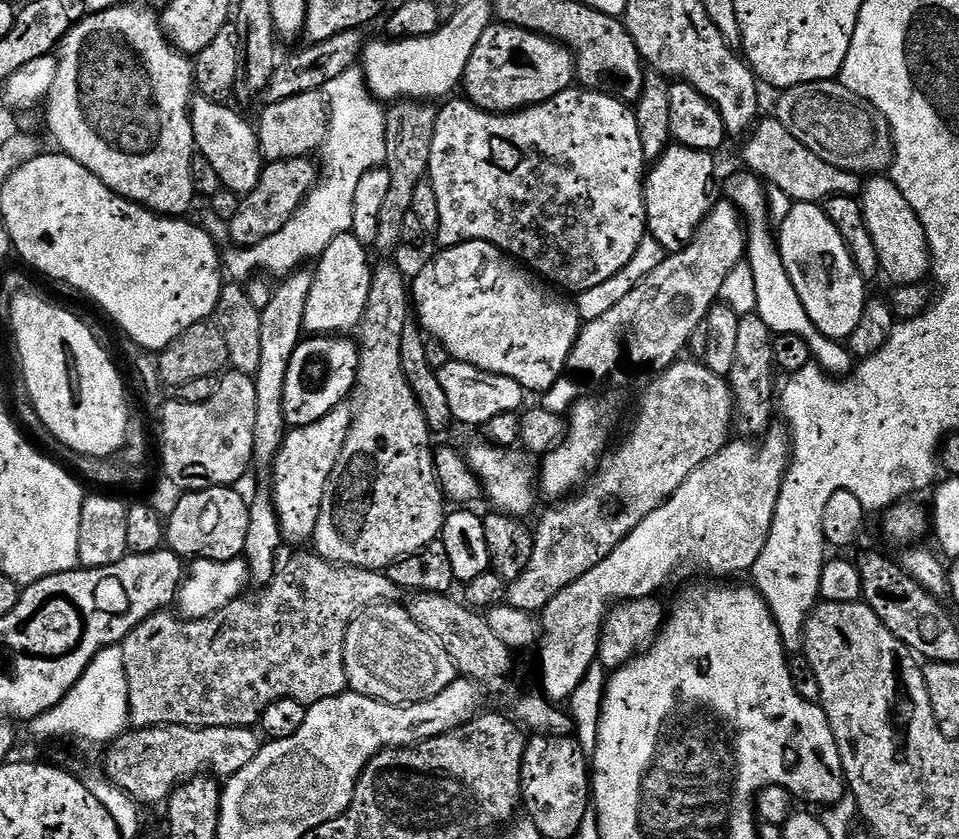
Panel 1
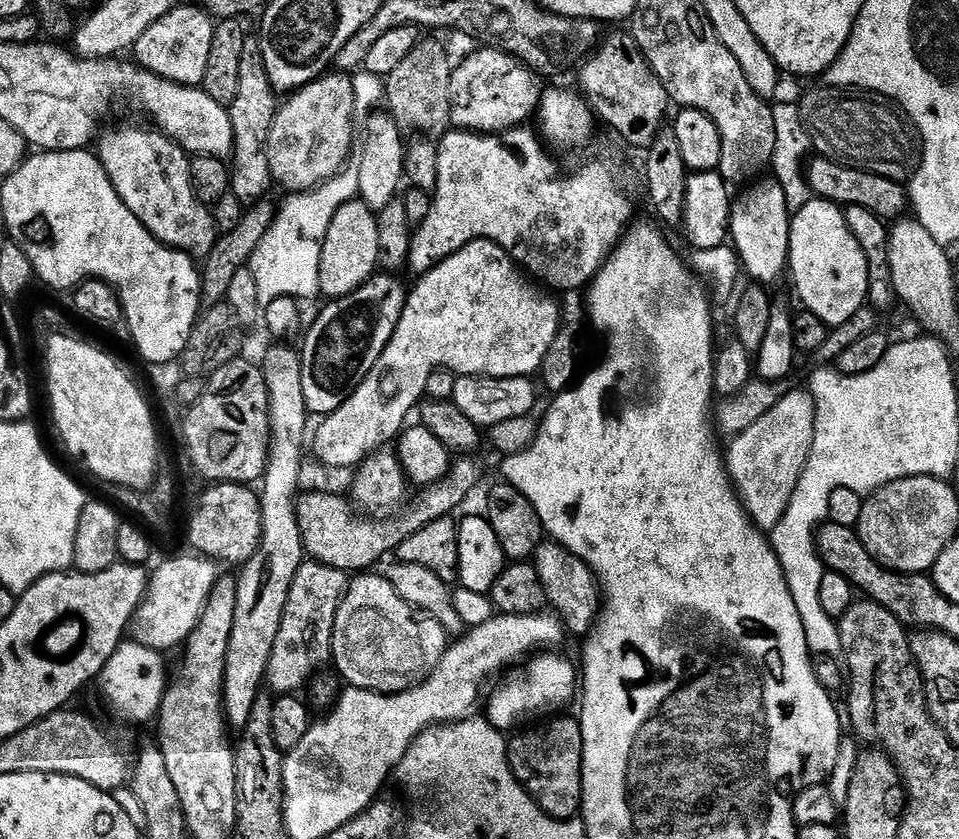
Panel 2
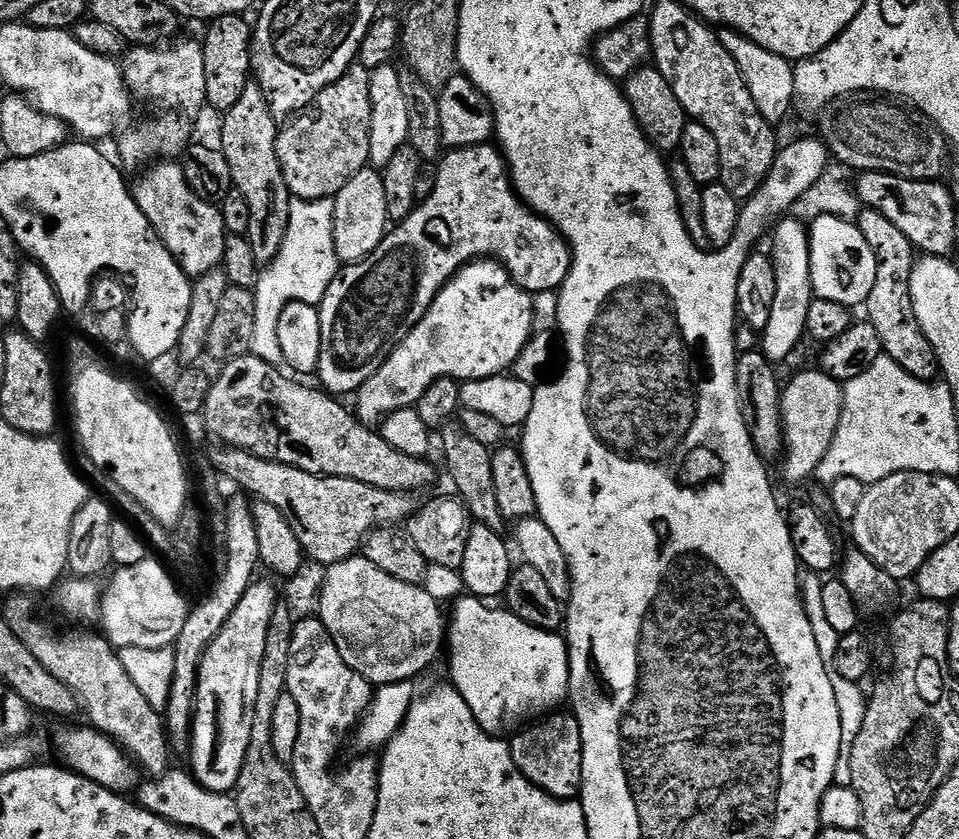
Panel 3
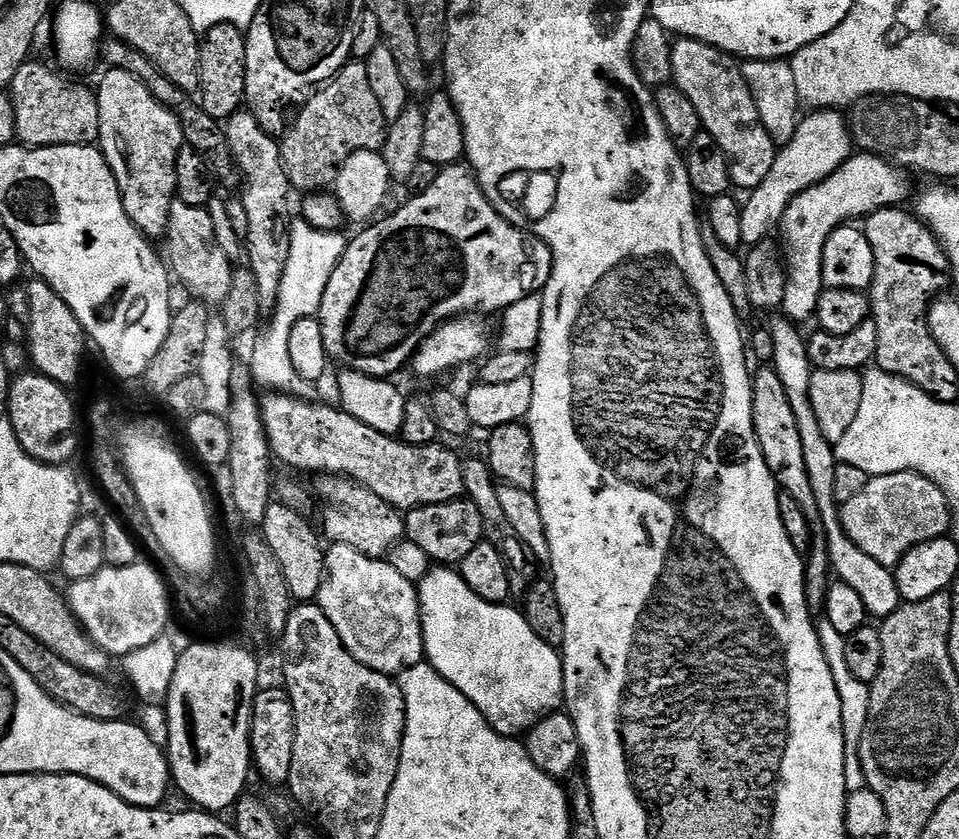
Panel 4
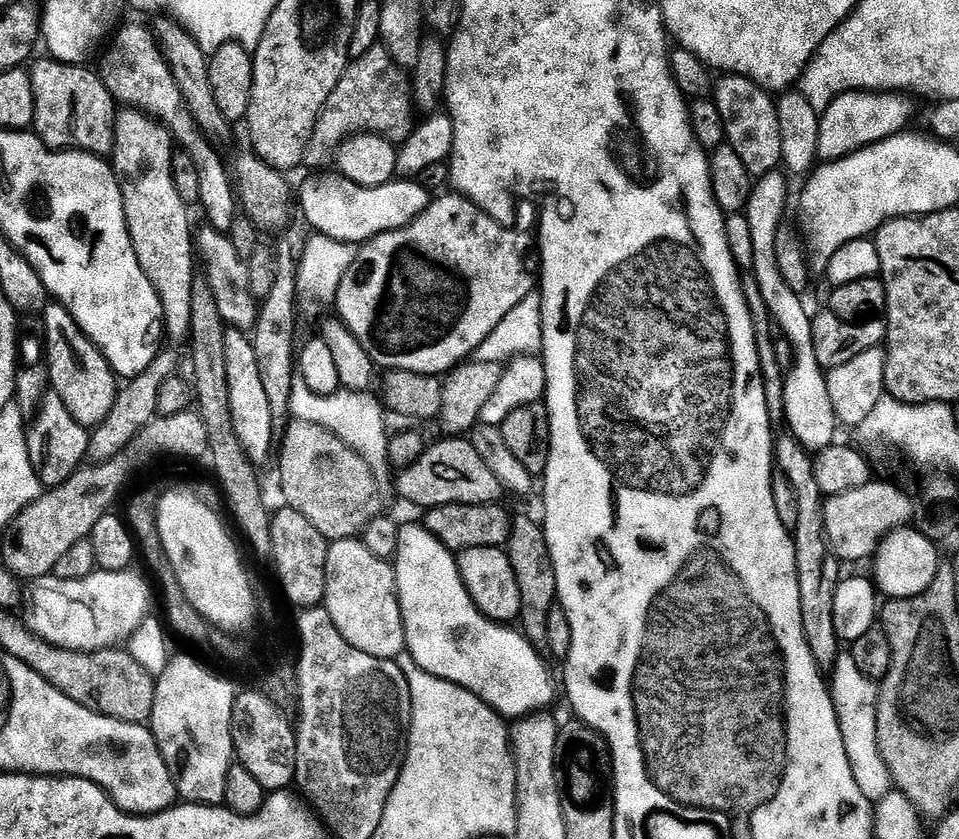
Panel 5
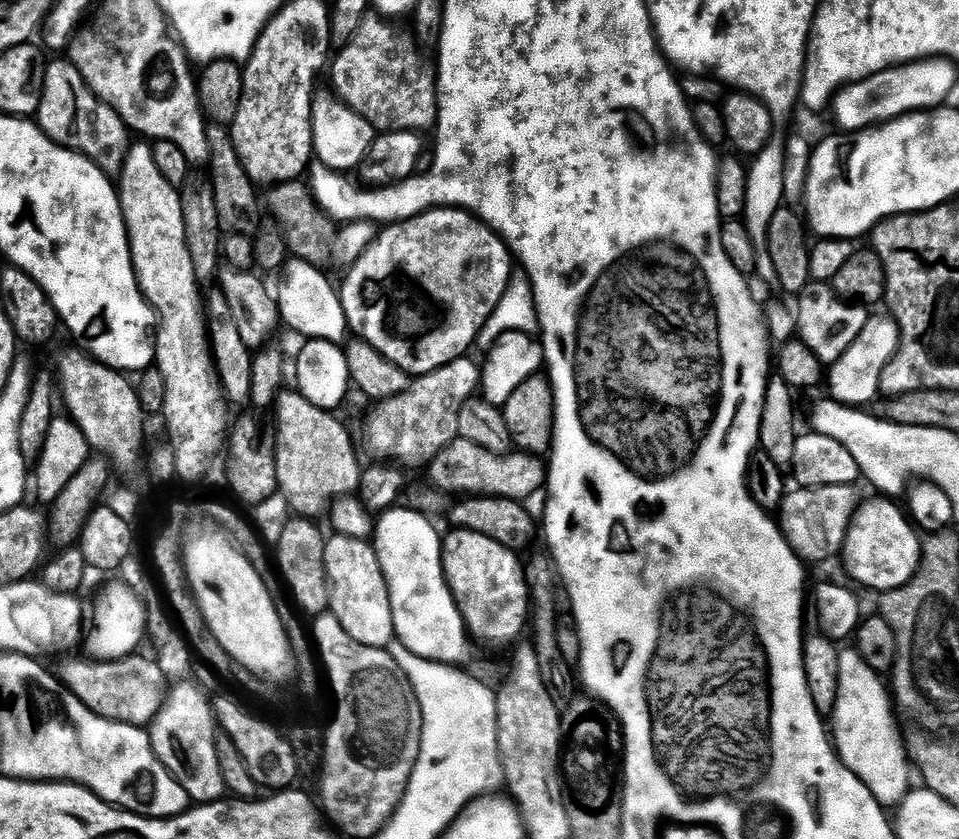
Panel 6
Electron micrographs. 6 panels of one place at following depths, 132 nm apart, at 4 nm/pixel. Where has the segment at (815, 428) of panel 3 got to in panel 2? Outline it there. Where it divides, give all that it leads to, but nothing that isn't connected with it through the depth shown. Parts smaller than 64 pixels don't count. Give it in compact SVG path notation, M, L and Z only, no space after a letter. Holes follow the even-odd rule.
M793 390L786 394L754 426L750 426L731 441L726 448L728 475L738 489L744 511L753 524L761 530L778 526L782 514L786 514L790 498L802 478L802 470L810 458L814 446L814 422L816 403L811 391Z

